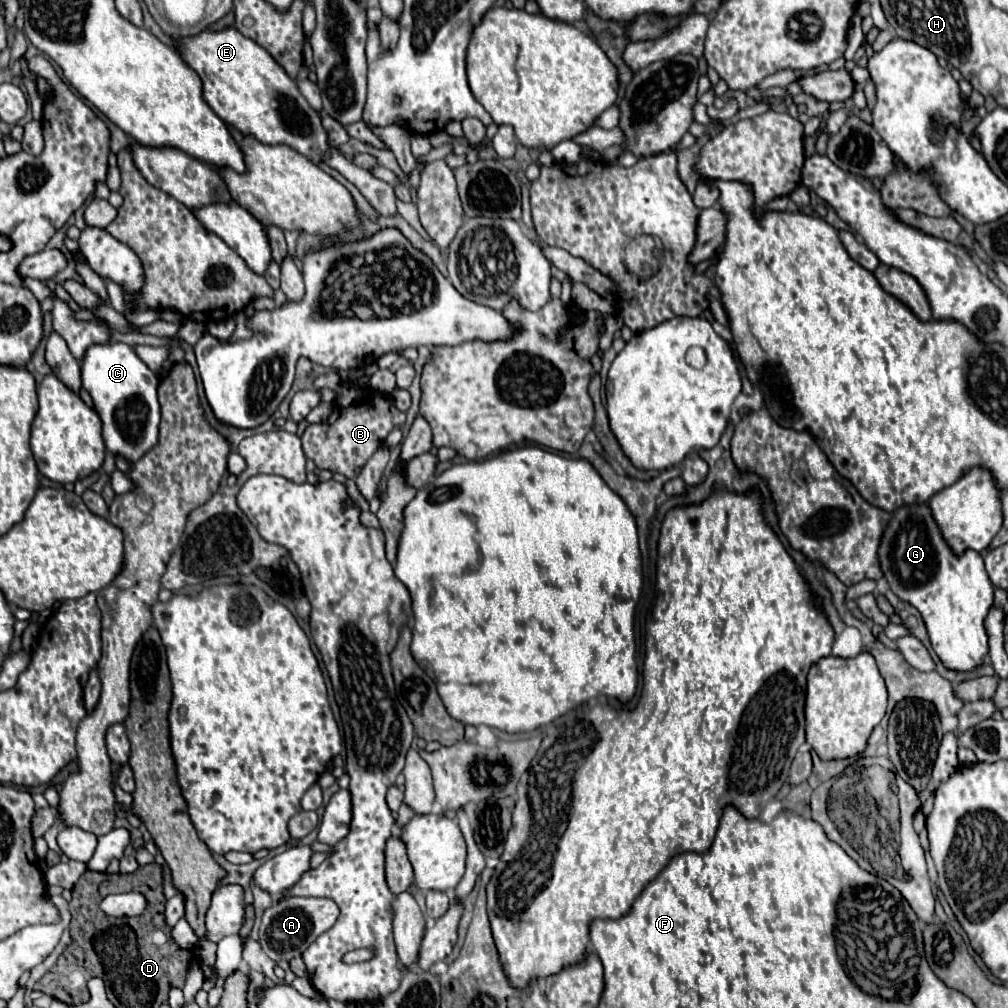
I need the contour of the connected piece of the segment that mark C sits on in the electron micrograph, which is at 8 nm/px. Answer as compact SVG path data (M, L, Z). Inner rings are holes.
M108 342L94 344L86 350L82 358L82 386L90 392L94 408L102 420L102 436L108 452L122 454L128 462L136 462L156 444L160 424L156 382L158 380L154 372L150 372L150 368L142 360L138 360L134 348L128 344Z

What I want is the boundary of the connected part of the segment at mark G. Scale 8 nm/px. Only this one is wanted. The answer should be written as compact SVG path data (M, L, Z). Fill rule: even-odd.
M908 504L890 512L878 546L878 560L890 590L920 610L932 648L946 668L968 672L988 658L984 616L994 604L994 586L986 574L984 558L970 548L954 554L928 504Z

